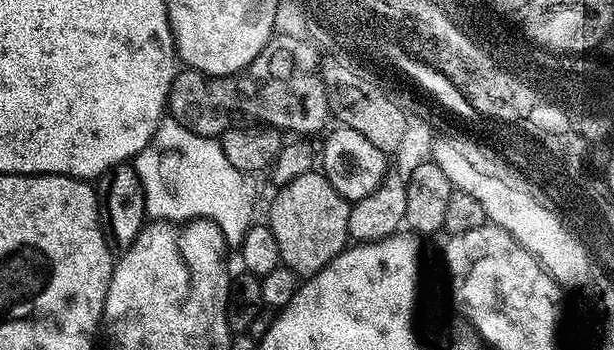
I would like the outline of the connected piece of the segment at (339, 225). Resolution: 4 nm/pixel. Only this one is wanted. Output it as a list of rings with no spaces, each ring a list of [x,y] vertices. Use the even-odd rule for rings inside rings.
[[[320,171],[299,175],[299,179],[291,179],[291,183],[280,186],[276,192],[267,224],[279,242],[281,264],[308,279],[326,269],[350,244],[350,202],[331,187]]]

